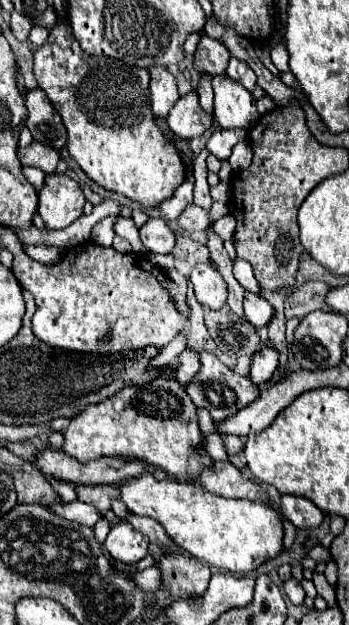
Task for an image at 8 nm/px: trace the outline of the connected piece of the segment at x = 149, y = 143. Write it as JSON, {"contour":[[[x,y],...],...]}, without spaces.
{"contour":[[[56,25],[50,31],[48,41],[34,51],[34,75],[40,89],[48,95],[54,109],[62,115],[64,127],[68,131],[68,153],[82,167],[82,171],[100,187],[120,193],[132,201],[138,201],[146,209],[156,209],[164,199],[184,183],[184,165],[168,139],[154,123],[150,109],[148,69],[130,67],[122,61],[108,61],[88,57],[80,49],[78,41],[72,37],[70,25]]]}

